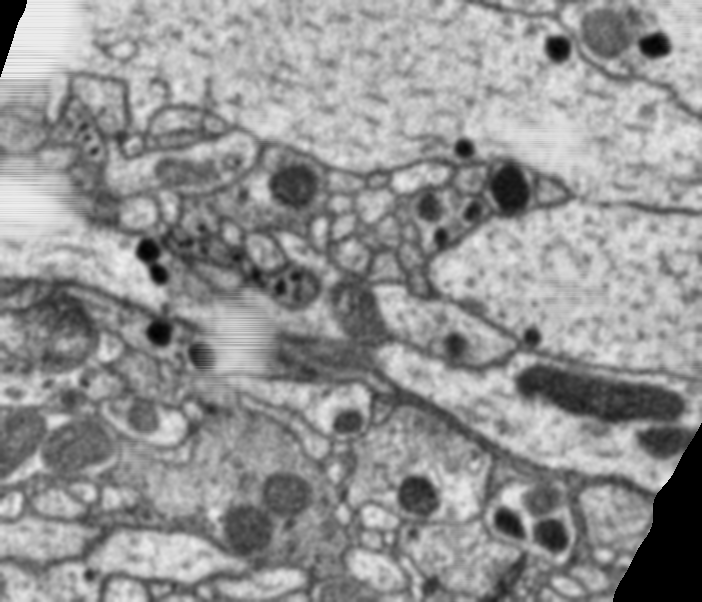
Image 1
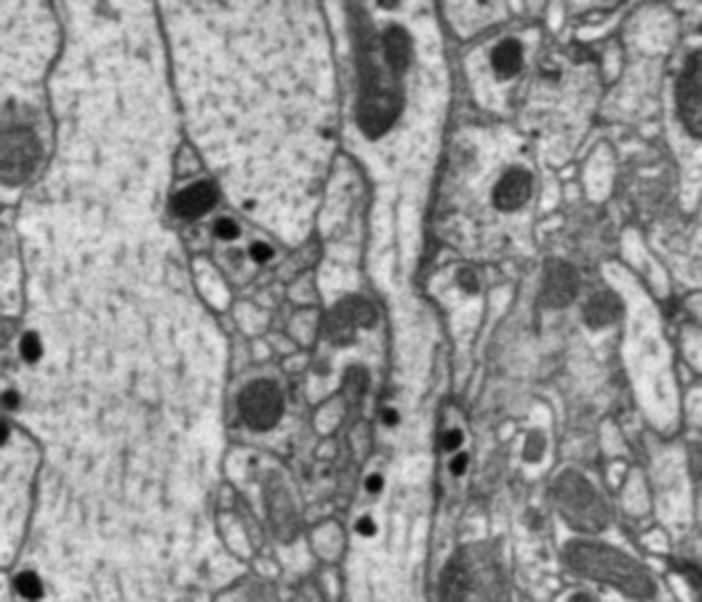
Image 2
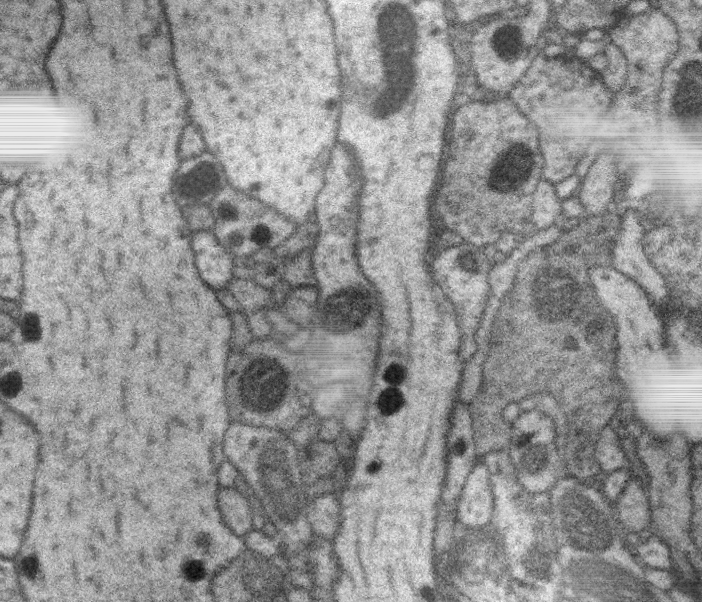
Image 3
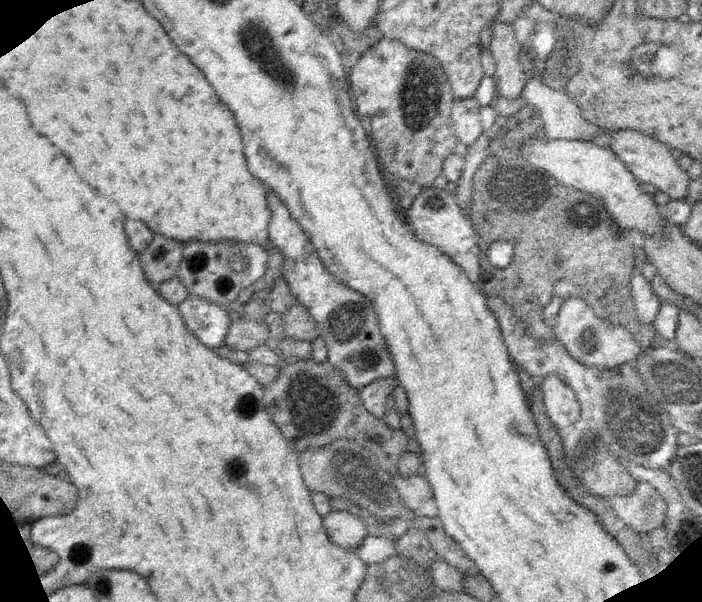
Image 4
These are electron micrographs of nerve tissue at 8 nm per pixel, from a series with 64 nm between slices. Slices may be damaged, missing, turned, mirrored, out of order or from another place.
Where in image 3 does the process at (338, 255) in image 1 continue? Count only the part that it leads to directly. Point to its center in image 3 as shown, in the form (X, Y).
(302, 304)

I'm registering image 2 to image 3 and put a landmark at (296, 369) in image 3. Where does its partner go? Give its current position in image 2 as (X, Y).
(295, 385)

